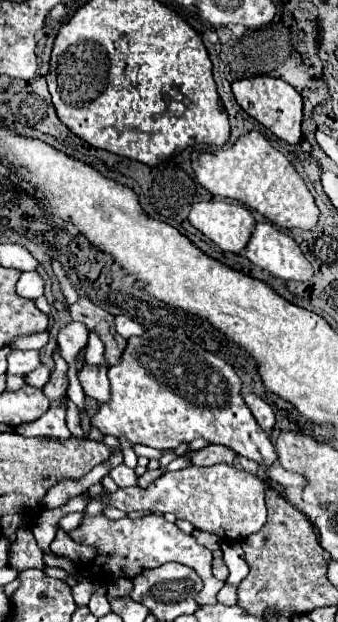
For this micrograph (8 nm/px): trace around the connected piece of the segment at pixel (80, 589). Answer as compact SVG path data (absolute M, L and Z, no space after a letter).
M76 583L72 587L72 597L76 605L88 605L90 595L92 595L92 583Z

